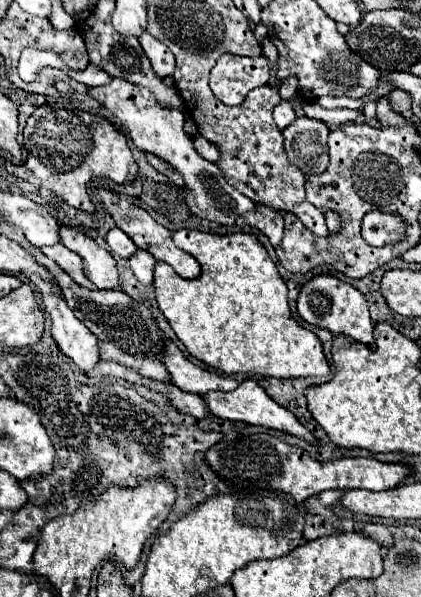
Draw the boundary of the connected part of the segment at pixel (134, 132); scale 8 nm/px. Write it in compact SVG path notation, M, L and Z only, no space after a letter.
M113 78L107 86L89 88L89 96L97 100L101 106L105 106L109 112L113 112L113 116L121 122L121 126L127 130L127 134L139 150L153 152L157 158L169 162L183 176L185 200L193 214L231 226L235 224L237 216L257 210L255 202L241 196L241 192L227 184L227 180L221 176L221 168L217 168L215 162L205 160L197 152L197 148L193 146L193 138L185 134L185 116L181 114L181 110L161 106L157 100L153 100L153 94L147 88L135 86L121 78Z

